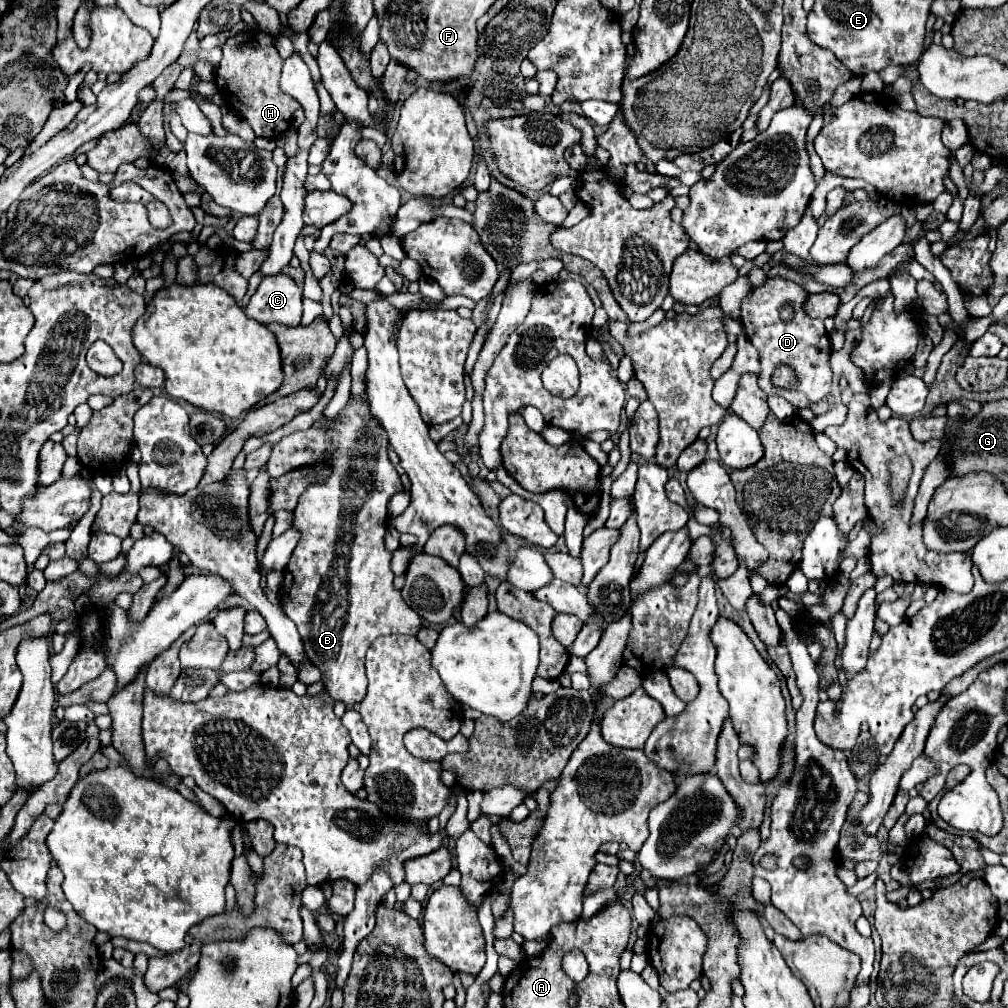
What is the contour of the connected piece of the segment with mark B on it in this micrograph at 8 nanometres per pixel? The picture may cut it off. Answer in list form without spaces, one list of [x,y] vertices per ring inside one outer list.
[[[367,401],[349,403],[341,413],[341,423],[331,429],[307,429],[295,431],[283,437],[271,453],[267,471],[271,477],[279,477],[301,465],[313,465],[327,461],[333,467],[333,475],[321,483],[309,487],[293,511],[293,525],[303,533],[297,543],[291,563],[285,567],[285,583],[279,591],[281,607],[285,615],[297,625],[299,635],[305,641],[309,661],[321,669],[323,683],[333,701],[343,701],[347,707],[363,701],[367,693],[365,677],[365,653],[369,645],[387,633],[417,635],[421,629],[421,617],[403,601],[401,593],[393,587],[393,571],[389,567],[391,553],[383,545],[387,531],[387,501],[393,493],[403,491],[399,473],[387,457],[387,433],[369,413]]]

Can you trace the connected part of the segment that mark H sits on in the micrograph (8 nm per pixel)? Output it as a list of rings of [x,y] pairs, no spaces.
[[[263,31],[257,33],[241,33],[231,37],[223,45],[223,57],[219,67],[215,69],[215,83],[225,99],[227,107],[235,111],[235,115],[243,117],[255,131],[257,137],[277,139],[291,127],[291,115],[299,109],[299,101],[279,89],[283,59],[275,49],[275,37]]]

